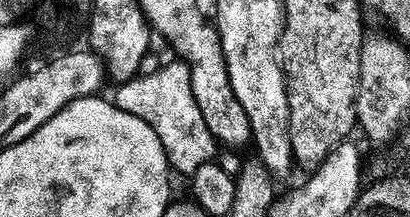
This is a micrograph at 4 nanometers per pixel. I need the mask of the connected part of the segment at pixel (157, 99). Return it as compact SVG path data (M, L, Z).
M174 58L171 64L148 72L119 83L112 95L112 103L120 110L128 110L128 114L136 114L136 118L144 118L144 122L156 130L171 169L177 175L179 172L183 178L189 178L216 156L215 138L208 126L204 126L204 114L200 114L200 106L192 94L190 68L181 59Z

